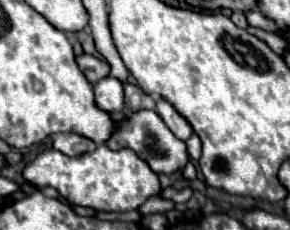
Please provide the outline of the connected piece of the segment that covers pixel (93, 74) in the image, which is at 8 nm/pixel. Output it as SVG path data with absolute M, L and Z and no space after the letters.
M90 54L78 56L76 62L78 62L78 68L84 72L84 76L86 76L86 80L88 80L90 84L98 82L100 78L108 76L108 72L110 72L110 68L108 68L108 64L106 64L104 60L100 60L100 58L96 58L96 56L90 56Z

